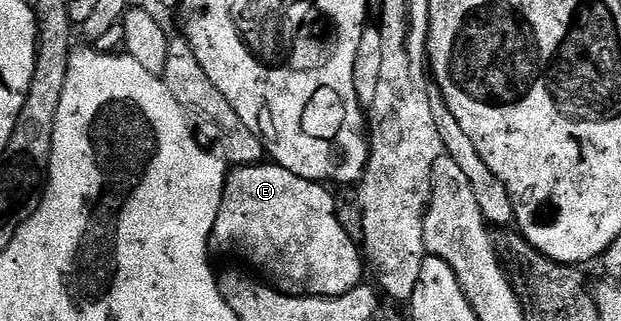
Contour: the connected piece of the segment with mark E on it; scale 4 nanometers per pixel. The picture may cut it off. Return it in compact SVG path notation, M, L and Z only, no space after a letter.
M262 162L260 164L243 164L234 167L225 177L225 189L223 198L219 202L219 214L213 223L212 247L221 252L230 252L233 256L238 256L241 260L246 260L253 268L258 268L262 272L260 275L266 281L276 282L275 287L278 292L285 292L288 296L342 296L351 290L355 290L363 283L361 276L361 264L363 268L363 252L358 241L347 238L347 230L339 226L337 217L338 201L333 200L333 196L328 192L324 183L307 178L299 178L299 174L291 174L291 170L283 170L283 166L272 162Z

